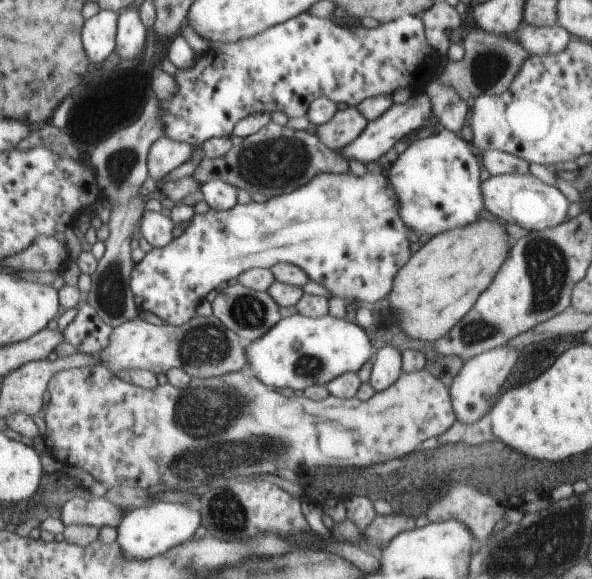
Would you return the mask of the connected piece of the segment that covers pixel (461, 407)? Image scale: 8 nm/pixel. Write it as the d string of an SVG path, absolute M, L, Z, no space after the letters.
M502 346L494 348L481 354L472 356L463 362L463 366L453 377L449 389L452 400L453 413L456 419L464 425L472 425L478 419L482 419L484 415L490 411L498 398L498 391L502 391L502 385L508 377L508 373L514 367L514 361L517 360L520 350L510 349Z

